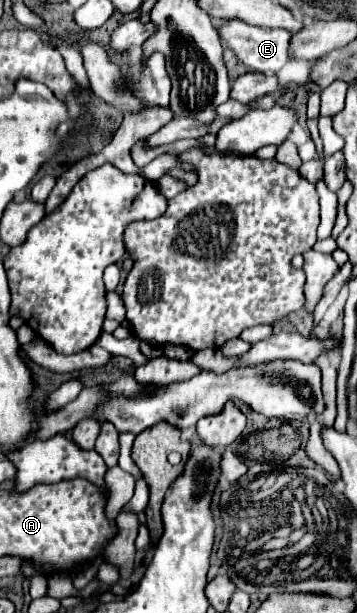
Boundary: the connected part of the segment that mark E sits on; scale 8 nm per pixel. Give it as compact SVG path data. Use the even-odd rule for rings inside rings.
M228 19L224 25L218 27L218 35L220 41L224 41L224 45L252 71L264 73L264 75L274 75L278 73L290 59L292 59L292 51L290 51L290 39L292 33L286 29L268 29L268 27L254 27L248 25L240 19Z

